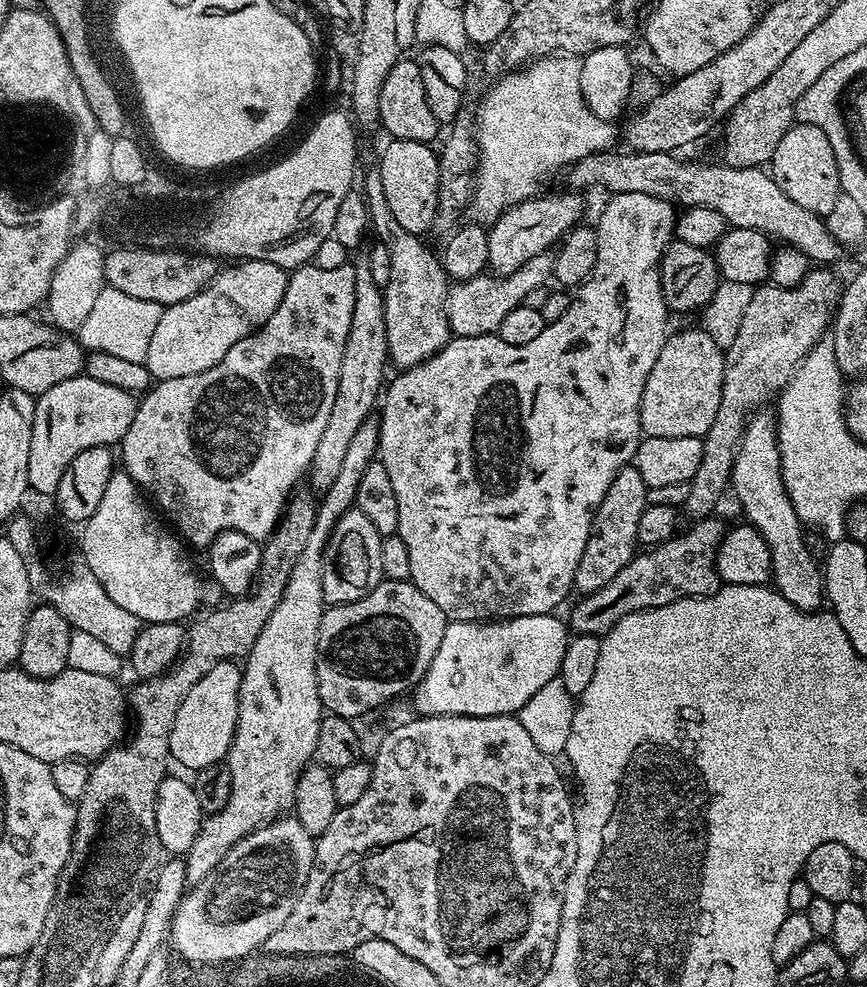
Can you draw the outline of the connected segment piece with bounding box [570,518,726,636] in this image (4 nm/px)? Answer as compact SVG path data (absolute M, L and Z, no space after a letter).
M717 518L697 520L689 532L681 531L664 544L651 549L652 556L637 554L630 563L602 590L587 593L572 608L570 628L582 636L607 634L620 619L631 612L645 612L648 608L661 608L675 600L687 600L693 596L712 596L722 587L716 569L716 550L726 524Z

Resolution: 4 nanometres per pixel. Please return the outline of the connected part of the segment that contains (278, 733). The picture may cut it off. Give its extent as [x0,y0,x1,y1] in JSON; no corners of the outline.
[183,414,380,886]

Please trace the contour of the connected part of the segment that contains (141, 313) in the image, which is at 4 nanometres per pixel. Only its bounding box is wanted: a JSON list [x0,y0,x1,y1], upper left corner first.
[74,286,164,364]

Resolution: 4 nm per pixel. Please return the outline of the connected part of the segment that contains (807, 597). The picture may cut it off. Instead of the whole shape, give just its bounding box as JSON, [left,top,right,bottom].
[730,410,826,612]

